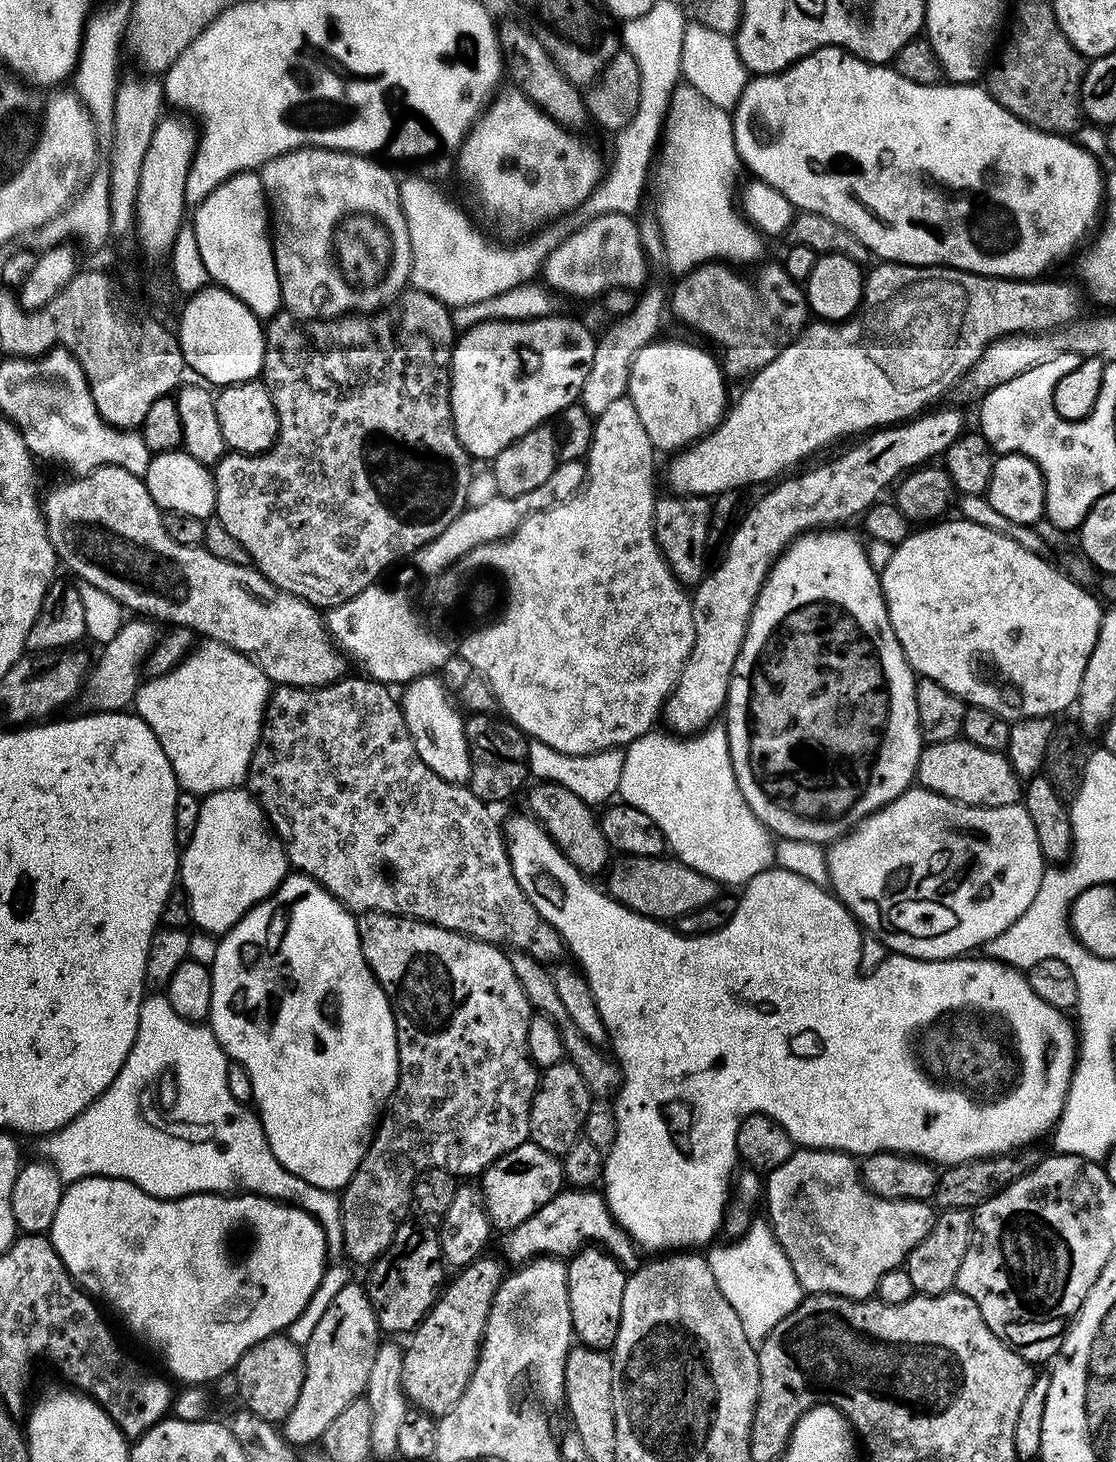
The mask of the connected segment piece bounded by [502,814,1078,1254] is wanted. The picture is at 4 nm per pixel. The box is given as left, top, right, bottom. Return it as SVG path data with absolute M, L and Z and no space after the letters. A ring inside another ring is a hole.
M531 815L512 816L503 825L502 831L506 837L508 846L508 857L510 866L514 870L514 878L518 878L518 886L530 898L530 902L558 930L558 934L564 939L567 951L572 952L571 959L578 965L579 971L588 979L590 990L594 994L594 1002L598 1006L598 1014L602 1014L602 1022L608 1031L607 1043L612 1044L611 1051L620 1066L622 1083L615 1093L616 1100L616 1137L612 1140L612 1149L607 1149L604 1157L604 1174L602 1177L602 1195L604 1201L608 1203L610 1214L620 1224L620 1227L636 1241L641 1249L649 1248L652 1254L668 1254L673 1250L692 1250L695 1244L711 1245L716 1232L721 1231L726 1205L730 1199L730 1181L737 1171L738 1157L736 1155L736 1139L738 1138L738 1126L747 1116L752 1116L755 1112L765 1112L774 1122L778 1122L790 1134L793 1145L800 1148L830 1148L834 1152L846 1152L853 1158L863 1158L872 1152L907 1152L914 1156L919 1156L921 1160L927 1160L937 1166L947 1166L950 1164L965 1164L971 1160L987 1160L990 1156L1006 1156L1015 1153L1017 1150L1024 1150L1029 1147L1031 1140L1036 1140L1039 1136L1047 1137L1055 1129L1057 1120L1064 1110L1064 1103L1070 1090L1072 1072L1076 1069L1076 1058L1078 1055L1078 1028L1075 1023L1067 1020L1065 1013L1061 1009L1050 1006L1038 993L1030 986L1027 975L1021 969L1012 967L1011 964L1003 964L1000 960L985 958L985 960L968 960L972 958L957 958L954 960L919 960L913 956L898 956L895 954L885 955L884 960L873 972L862 974L860 966L860 941L862 939L862 929L851 912L841 900L837 900L835 895L827 887L810 882L806 878L798 878L798 874L790 874L790 870L777 868L775 866L767 868L762 874L758 874L753 880L743 885L741 896L736 900L736 909L729 920L715 932L707 932L705 936L683 936L677 932L675 927L659 920L651 920L649 916L639 916L637 912L631 912L624 904L619 904L612 899L607 891L595 888L593 881L585 876L583 872L574 867L564 855L558 850L556 843L548 837L546 830L533 820Z

